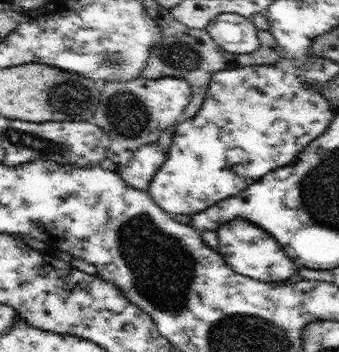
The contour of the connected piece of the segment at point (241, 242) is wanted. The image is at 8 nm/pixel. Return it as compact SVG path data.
M244 218L230 220L218 230L218 252L234 272L263 283L283 282L294 274L294 264L280 244L268 236L268 232L256 228L256 224L250 224Z

